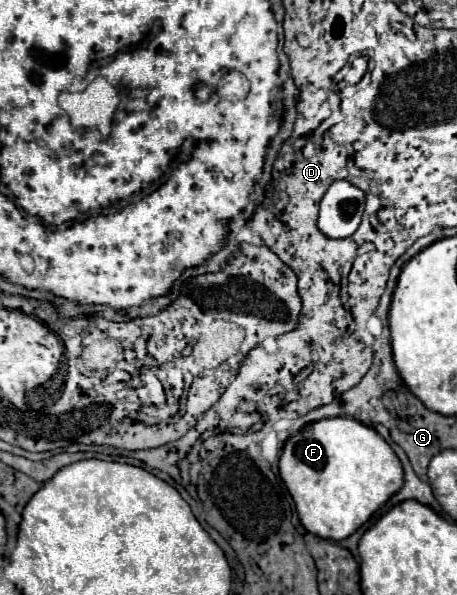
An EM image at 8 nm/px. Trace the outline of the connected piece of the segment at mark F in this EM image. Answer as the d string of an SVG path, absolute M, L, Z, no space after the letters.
M348 416L312 422L290 436L278 470L296 504L300 524L328 540L344 540L354 534L404 482L402 464L388 442L372 426Z

